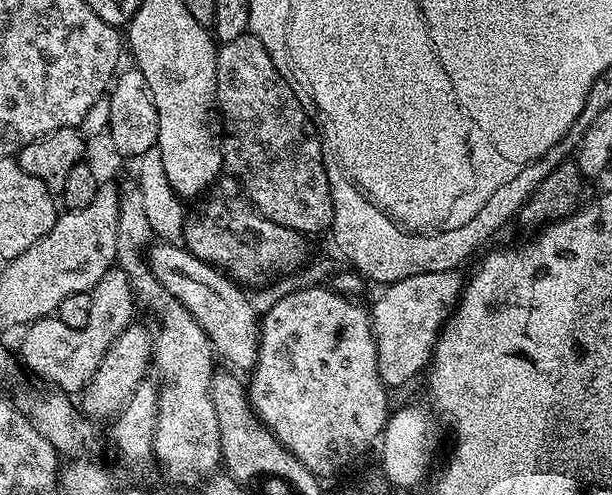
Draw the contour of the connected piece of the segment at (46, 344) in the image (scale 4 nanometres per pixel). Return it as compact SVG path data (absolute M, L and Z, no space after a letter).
M113 265L109 271L102 273L102 281L92 286L90 294L90 318L82 329L70 329L70 325L66 325L58 317L49 317L27 324L23 332L24 340L20 343L20 351L18 350L19 362L23 366L25 363L38 378L48 382L45 384L51 385L61 393L83 391L84 386L94 377L98 365L102 365L106 349L110 349L110 345L134 319L130 277L126 277L119 265Z

